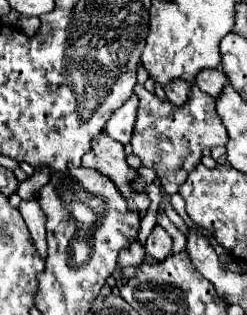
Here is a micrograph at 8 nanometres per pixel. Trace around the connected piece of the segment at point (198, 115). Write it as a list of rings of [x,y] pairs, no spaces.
[[[142,85],[134,87],[134,93],[140,97],[138,121],[134,125],[132,147],[134,155],[140,157],[142,165],[152,167],[160,179],[162,189],[168,195],[178,193],[178,187],[186,181],[186,173],[190,173],[202,159],[202,149],[212,149],[228,143],[228,133],[224,131],[224,123],[216,115],[216,99],[208,93],[200,91],[200,87],[192,87],[190,99],[184,107],[174,107],[170,101],[162,101],[156,95],[148,93]]]

